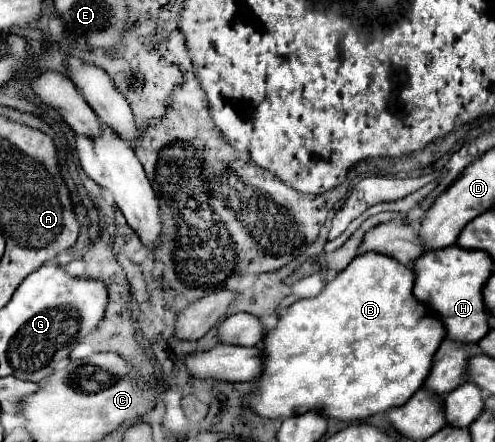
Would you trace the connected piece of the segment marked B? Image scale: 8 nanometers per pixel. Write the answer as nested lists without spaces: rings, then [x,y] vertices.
[[[362,253],[362,255],[354,257],[350,261],[350,265],[342,273],[336,275],[334,281],[326,283],[326,287],[324,287],[324,291],[320,295],[296,301],[288,309],[288,313],[284,317],[280,317],[280,323],[276,325],[276,329],[268,331],[266,337],[264,337],[264,373],[258,379],[258,391],[248,397],[248,403],[250,403],[252,411],[262,415],[262,417],[268,417],[268,419],[278,419],[278,417],[300,415],[300,413],[306,413],[306,411],[318,407],[330,419],[362,421],[362,419],[366,419],[370,415],[384,413],[384,411],[388,411],[392,407],[404,405],[424,385],[424,381],[426,381],[426,377],[428,377],[428,373],[432,369],[432,357],[438,351],[440,343],[446,339],[446,327],[440,321],[440,317],[432,309],[428,309],[424,303],[416,301],[416,297],[412,293],[414,279],[416,277],[414,277],[414,269],[412,267],[402,265],[400,261],[394,261],[392,257],[386,257],[384,253]]]

